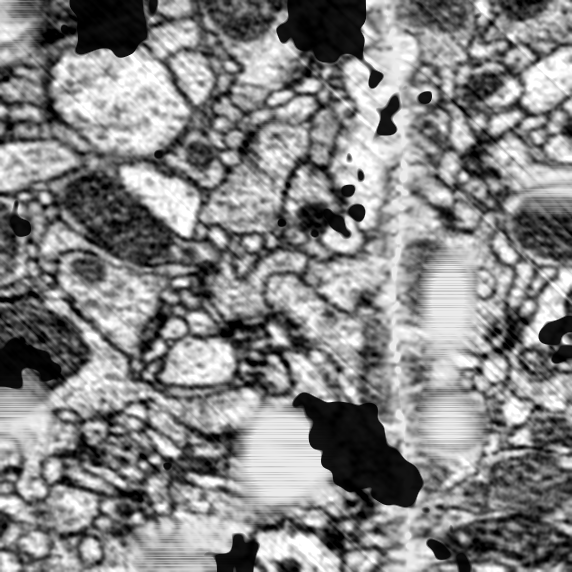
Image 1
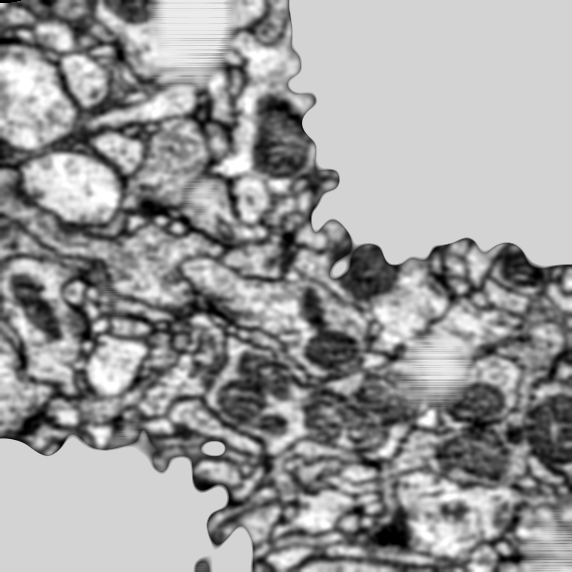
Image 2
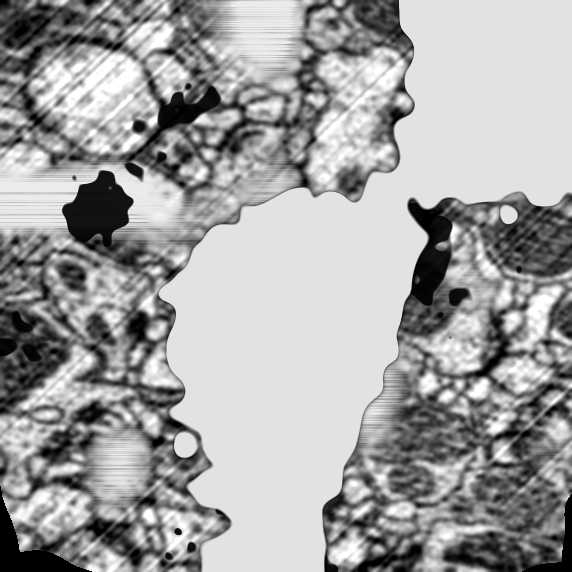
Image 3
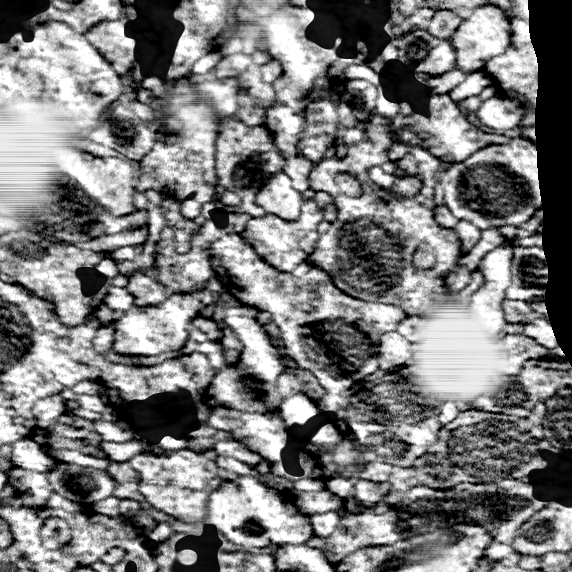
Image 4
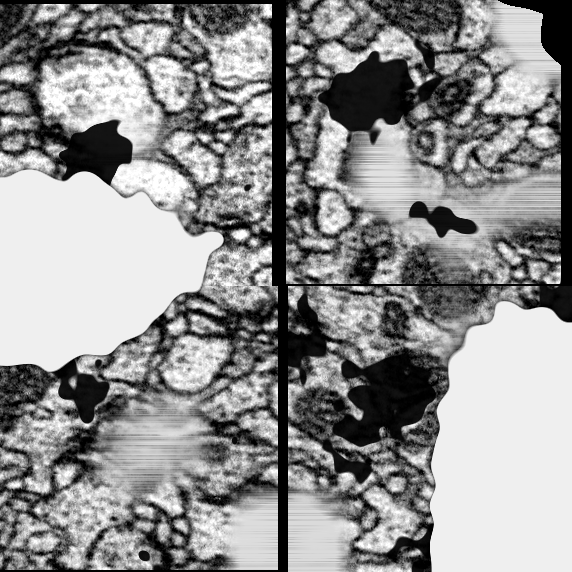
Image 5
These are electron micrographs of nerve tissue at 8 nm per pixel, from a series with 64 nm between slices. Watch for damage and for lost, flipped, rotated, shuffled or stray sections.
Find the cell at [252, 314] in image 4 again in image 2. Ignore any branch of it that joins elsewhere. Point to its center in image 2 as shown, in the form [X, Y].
[368, 411]

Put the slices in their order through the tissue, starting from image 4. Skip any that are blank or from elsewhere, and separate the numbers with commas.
4, 1, 3, 5, 2

